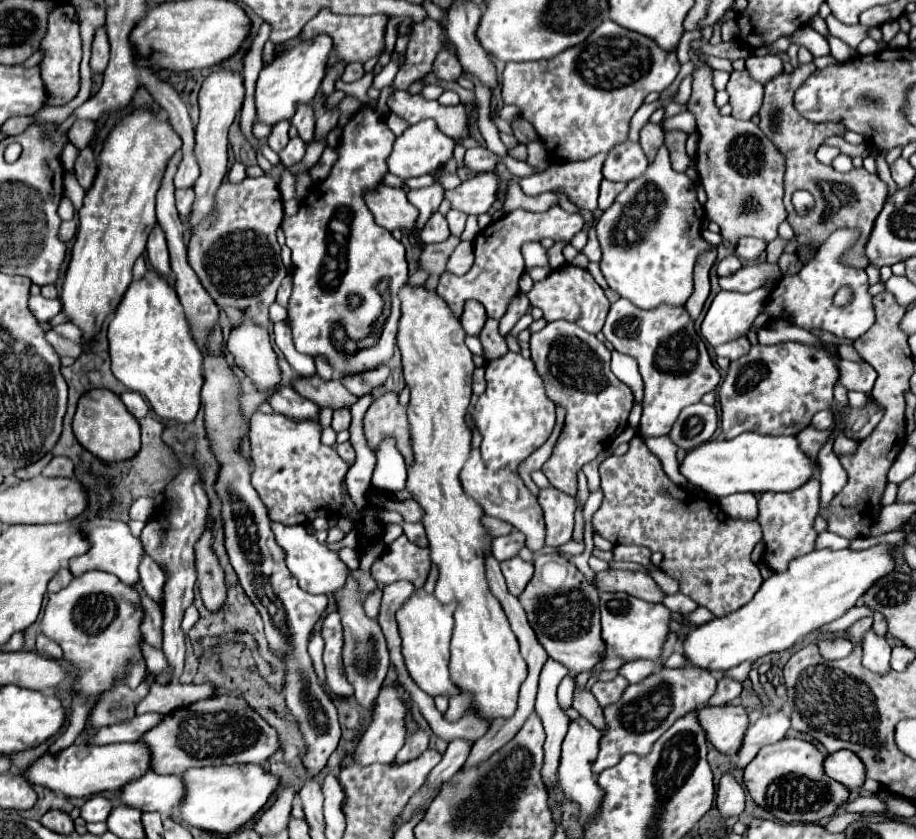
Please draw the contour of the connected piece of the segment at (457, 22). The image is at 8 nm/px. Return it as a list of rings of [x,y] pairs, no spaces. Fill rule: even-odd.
[[[464,2],[448,10],[446,32],[456,46],[462,72],[472,74],[484,86],[488,86],[490,92],[494,92],[498,86],[496,66],[490,54],[482,48],[482,44],[478,44],[478,36],[476,36],[480,18],[482,18],[482,8],[472,2]]]

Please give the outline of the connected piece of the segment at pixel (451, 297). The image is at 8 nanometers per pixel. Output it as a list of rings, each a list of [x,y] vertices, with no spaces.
[[[554,206],[546,212],[534,214],[526,210],[514,210],[506,214],[504,218],[492,222],[486,226],[476,238],[474,238],[474,266],[464,274],[464,276],[452,276],[452,274],[442,274],[436,292],[448,302],[452,312],[456,316],[462,314],[466,300],[478,300],[484,308],[486,314],[494,320],[500,320],[506,310],[510,300],[520,292],[518,280],[524,272],[524,260],[522,260],[522,244],[524,242],[538,242],[542,238],[552,238],[552,240],[566,240],[570,242],[576,232],[580,232],[584,226],[584,220],[580,214],[570,214],[562,210],[560,206]]]

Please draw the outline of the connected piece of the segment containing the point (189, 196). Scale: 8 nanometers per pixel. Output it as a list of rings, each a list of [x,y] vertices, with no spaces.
[[[192,186],[176,190],[176,208],[178,208],[180,216],[188,216],[192,204],[194,204],[194,188]]]

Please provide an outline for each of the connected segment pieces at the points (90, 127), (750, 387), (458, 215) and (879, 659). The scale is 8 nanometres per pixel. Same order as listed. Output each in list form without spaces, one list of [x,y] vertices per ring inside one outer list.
[[[74,120],[74,124],[72,124],[70,130],[66,132],[68,140],[70,140],[76,148],[88,146],[92,134],[94,134],[94,122],[92,122],[92,120]]]
[[[780,342],[772,346],[754,344],[748,354],[730,362],[728,374],[718,388],[718,400],[722,406],[722,430],[726,438],[734,438],[742,432],[760,432],[766,436],[786,436],[798,434],[806,428],[812,416],[820,410],[832,408],[832,388],[838,380],[836,354],[822,344],[802,344],[802,342]]]
[[[450,210],[446,214],[448,218],[448,224],[450,224],[450,232],[454,236],[460,236],[464,232],[464,224],[466,224],[466,214],[464,212],[458,212],[458,210]]]
[[[868,630],[866,636],[864,636],[862,648],[864,648],[862,664],[868,670],[872,670],[874,674],[880,674],[880,676],[884,676],[884,674],[888,674],[892,670],[890,668],[890,652],[892,652],[892,648],[890,648],[890,642],[886,638],[876,636],[872,630]]]

